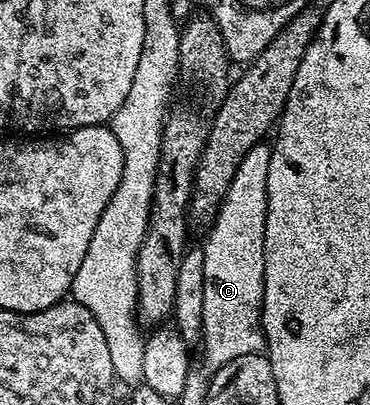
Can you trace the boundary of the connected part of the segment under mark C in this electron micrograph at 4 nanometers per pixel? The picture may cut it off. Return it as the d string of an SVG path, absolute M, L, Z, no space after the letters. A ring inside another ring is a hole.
M272 146L250 148L222 200L216 219L207 231L204 248L206 296L202 296L204 358L219 368L238 356L259 354L265 349L264 321L264 237L266 236L266 176Z

